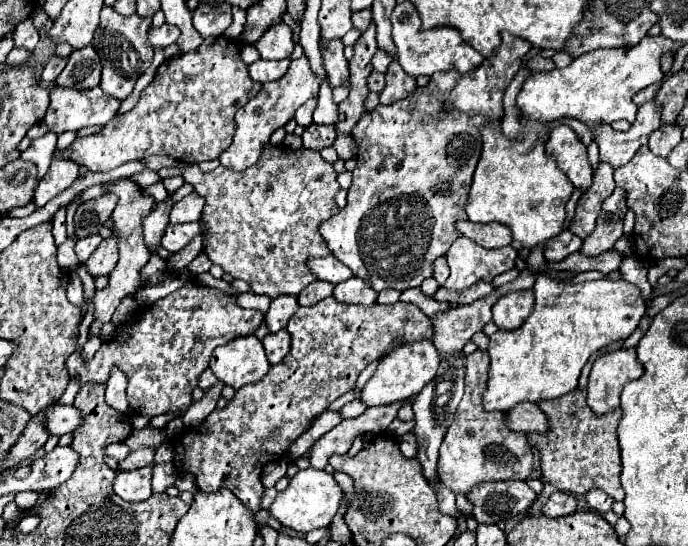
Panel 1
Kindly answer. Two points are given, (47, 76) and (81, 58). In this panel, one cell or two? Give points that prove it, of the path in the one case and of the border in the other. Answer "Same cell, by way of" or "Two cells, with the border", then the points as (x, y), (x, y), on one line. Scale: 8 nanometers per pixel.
Two cells, with the border (55, 84), (58, 75), (60, 75), (60, 73), (64, 70), (64, 67), (66, 66), (67, 58)

